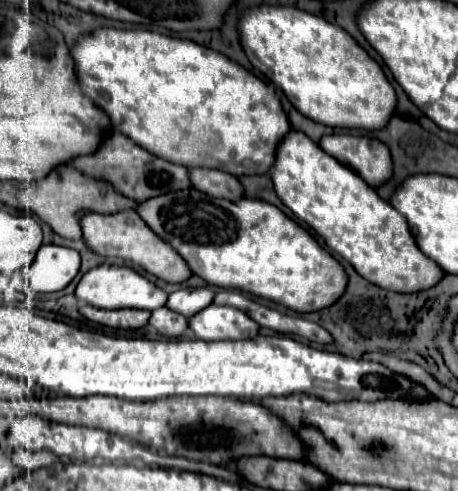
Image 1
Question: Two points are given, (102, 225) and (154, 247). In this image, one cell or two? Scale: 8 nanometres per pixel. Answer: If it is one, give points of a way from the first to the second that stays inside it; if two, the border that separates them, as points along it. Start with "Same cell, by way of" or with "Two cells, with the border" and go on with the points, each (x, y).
Same cell, by way of (110, 232)

